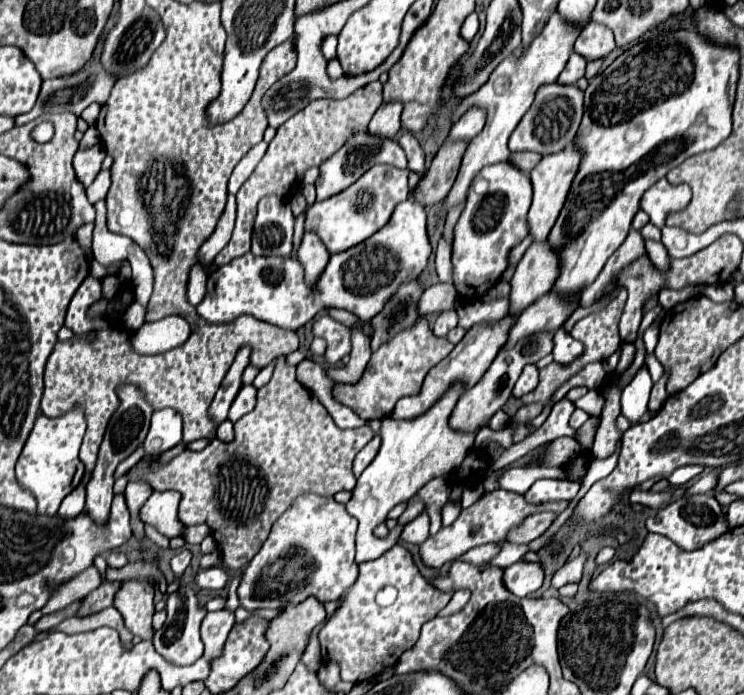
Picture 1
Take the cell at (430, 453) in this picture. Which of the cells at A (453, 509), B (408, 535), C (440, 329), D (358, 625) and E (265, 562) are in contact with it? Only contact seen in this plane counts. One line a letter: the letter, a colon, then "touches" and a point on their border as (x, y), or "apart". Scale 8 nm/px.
A: apart
B: touches (401, 533)
C: apart
D: touches (382, 554)
E: touches (355, 532)

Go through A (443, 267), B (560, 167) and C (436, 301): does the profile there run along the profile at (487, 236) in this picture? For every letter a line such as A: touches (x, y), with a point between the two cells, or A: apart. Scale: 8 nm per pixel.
A: touches (450, 263)
B: touches (531, 202)
C: touches (456, 291)

